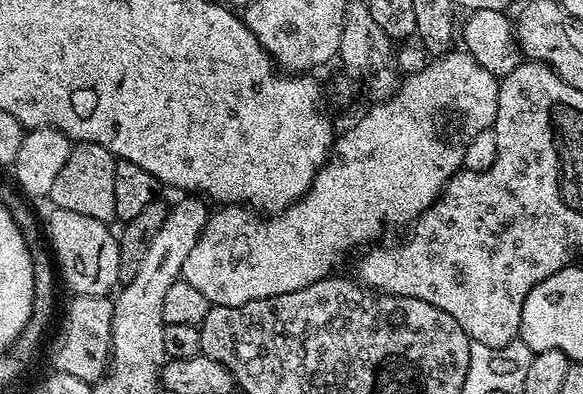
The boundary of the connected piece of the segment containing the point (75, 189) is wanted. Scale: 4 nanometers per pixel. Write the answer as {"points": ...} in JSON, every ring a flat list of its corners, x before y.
{"points":[[79,143,72,146,70,156,61,166,56,181,52,183,48,196,57,209,68,209,68,213,81,213,83,217,94,217,96,221,109,224,116,213,116,160,108,149,95,143]]}

